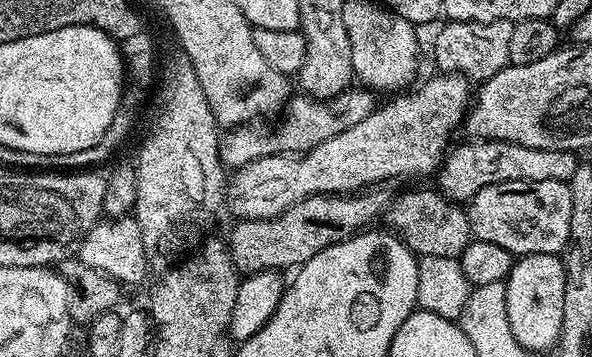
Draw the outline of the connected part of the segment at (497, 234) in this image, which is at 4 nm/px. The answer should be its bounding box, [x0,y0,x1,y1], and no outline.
[467,180,570,257]

